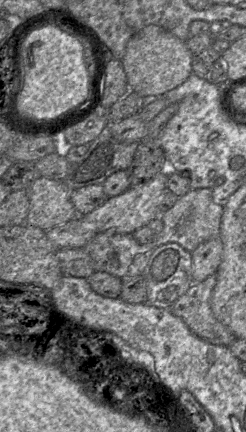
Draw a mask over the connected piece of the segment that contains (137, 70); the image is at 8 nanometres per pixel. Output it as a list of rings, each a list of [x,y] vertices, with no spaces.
[[[148,25],[127,43],[121,60],[129,89],[145,99],[157,98],[183,84],[192,74],[193,55],[186,41],[160,26]]]

